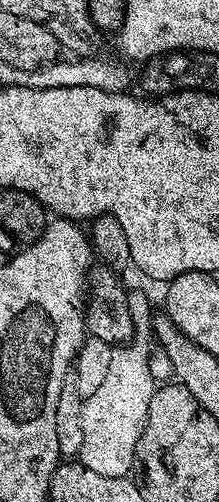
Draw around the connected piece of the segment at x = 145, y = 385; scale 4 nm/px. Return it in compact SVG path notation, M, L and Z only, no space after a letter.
M134 287L128 289L128 303L134 336L127 343L113 348L106 379L98 391L94 391L94 395L83 398L82 407L82 451L78 458L79 464L90 467L90 471L98 475L111 477L126 477L133 472L138 439L146 427L150 399L154 399L158 388L158 381L152 378L152 365L148 362L148 337L150 341L153 336L154 310L147 295Z

